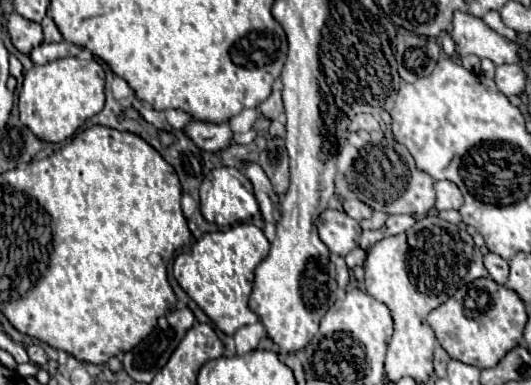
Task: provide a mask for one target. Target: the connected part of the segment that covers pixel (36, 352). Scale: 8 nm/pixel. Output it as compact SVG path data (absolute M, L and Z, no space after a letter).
M29 345L29 347L27 347L27 353L29 353L29 361L35 363L37 367L43 367L43 365L49 361L47 353L45 353L39 345Z

